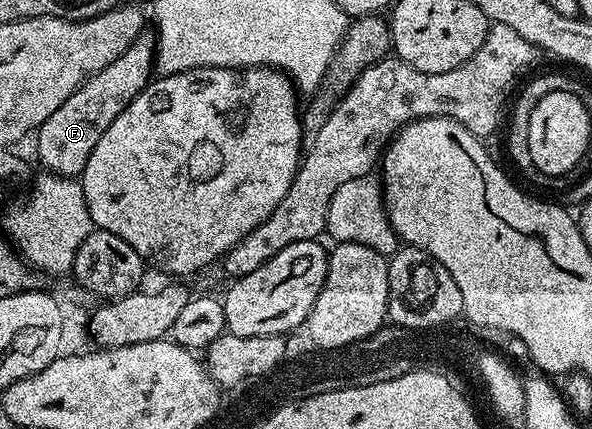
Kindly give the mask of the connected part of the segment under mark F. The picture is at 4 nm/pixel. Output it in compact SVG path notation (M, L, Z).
M144 33L121 53L105 69L93 73L85 79L61 105L61 109L48 117L37 129L35 151L39 154L39 163L51 173L68 177L82 176L89 161L89 153L97 149L97 141L105 137L105 129L117 121L117 117L145 90L153 78L155 65L156 40Z

